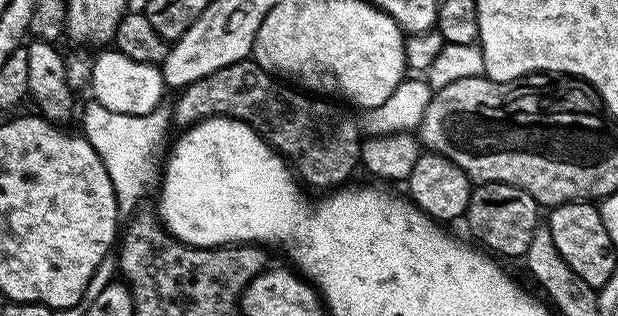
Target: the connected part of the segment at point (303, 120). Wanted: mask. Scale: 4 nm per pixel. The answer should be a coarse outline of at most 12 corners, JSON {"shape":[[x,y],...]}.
{"shape":[[254,59],[176,96],[186,130],[245,122],[308,189],[360,167],[360,121]]}

